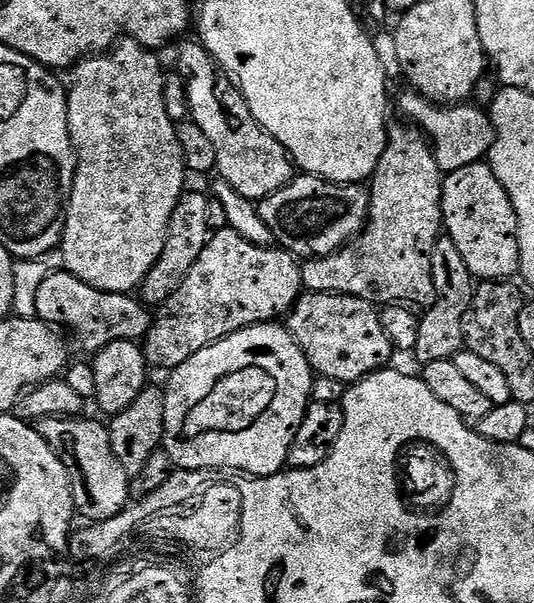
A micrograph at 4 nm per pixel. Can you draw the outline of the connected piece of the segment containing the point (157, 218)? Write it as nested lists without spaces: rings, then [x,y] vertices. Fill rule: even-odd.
[[[121,40],[111,51],[105,51],[76,62],[70,73],[72,86],[69,84],[66,89],[68,95],[68,126],[72,136],[72,146],[76,152],[76,174],[72,184],[72,194],[68,200],[68,214],[64,220],[64,239],[60,242],[58,249],[62,254],[63,268],[67,272],[73,273],[82,283],[107,293],[131,294],[133,291],[139,290],[142,279],[146,279],[150,267],[154,267],[154,263],[158,263],[158,255],[162,255],[162,247],[166,247],[170,215],[174,215],[174,207],[178,207],[181,195],[186,192],[186,185],[184,185],[186,166],[182,147],[178,143],[178,135],[176,134],[177,122],[172,121],[170,115],[166,115],[165,74],[160,73],[160,61],[152,54],[155,52],[151,48],[141,45],[138,41],[124,40]]]

